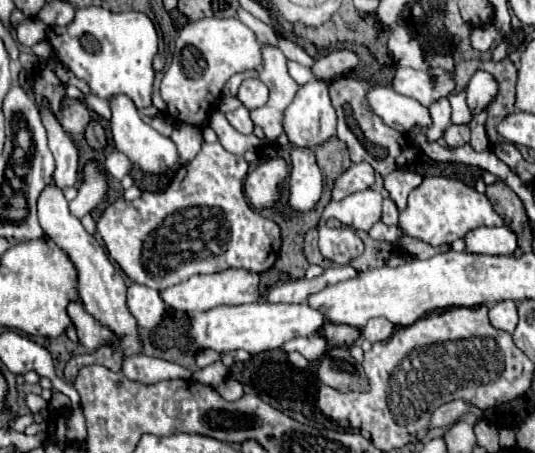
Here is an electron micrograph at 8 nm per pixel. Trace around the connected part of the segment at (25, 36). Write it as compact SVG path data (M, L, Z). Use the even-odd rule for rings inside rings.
M27 20L17 26L17 40L25 46L35 46L47 38L47 24L41 20Z

